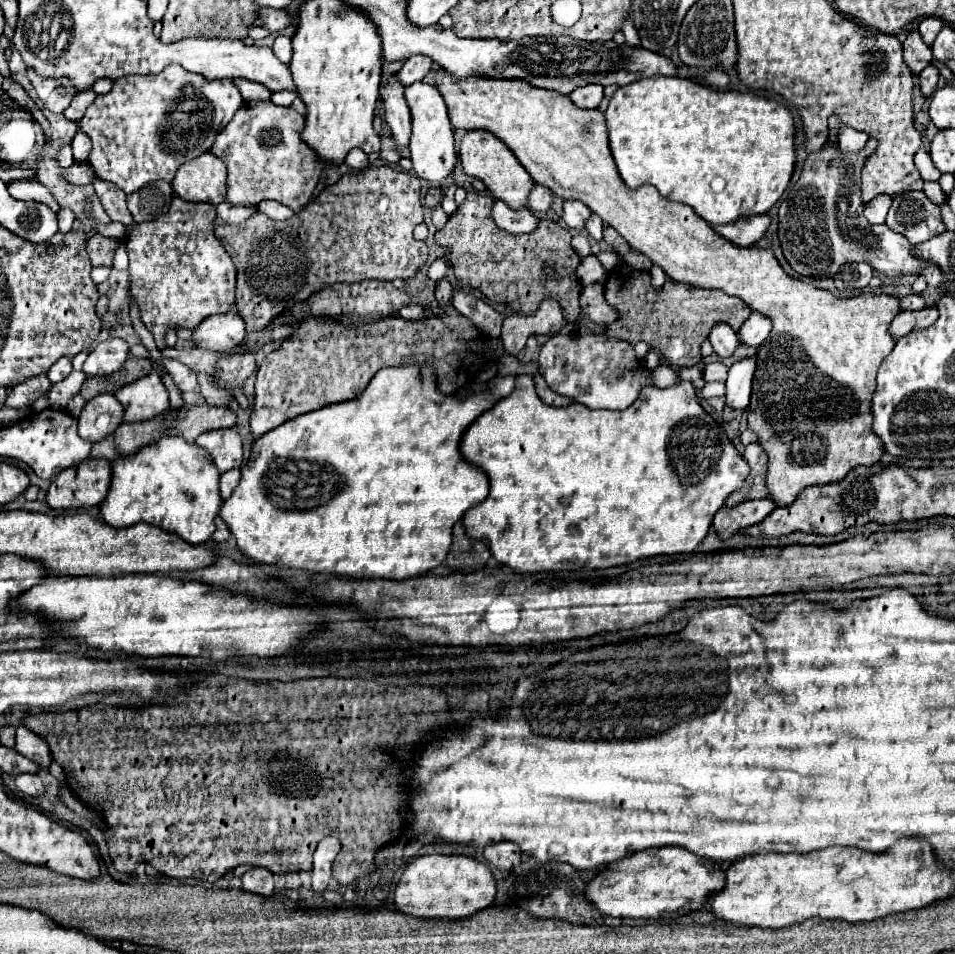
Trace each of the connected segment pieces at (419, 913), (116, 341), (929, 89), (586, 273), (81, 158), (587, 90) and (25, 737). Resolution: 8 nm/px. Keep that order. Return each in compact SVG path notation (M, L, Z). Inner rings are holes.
M425 854L417 856L403 872L395 890L395 904L415 918L465 918L495 900L495 878L487 864L465 854Z
M107 338L89 352L83 370L89 376L107 376L117 372L127 358L129 358L127 342L121 338Z
M929 64L929 66L919 74L919 90L921 90L921 94L923 94L925 98L935 92L937 80L939 80L939 70L937 70L933 64Z
M587 256L587 258L583 258L583 262L581 262L579 268L577 268L577 278L581 280L583 286L593 284L593 282L605 284L607 274L609 274L609 272L601 266L601 262L599 262L595 256Z
M77 132L77 136L73 138L71 146L73 146L75 162L85 162L87 156L89 156L89 150L91 150L91 140L83 132Z
M589 84L585 88L579 88L575 90L571 96L571 102L583 110L591 110L591 108L597 108L603 100L603 88L597 86L597 84Z
M25 726L17 728L15 750L19 754L23 754L25 758L29 758L31 762L35 762L37 766L41 766L41 768L49 768L49 764L53 762L47 742L41 736L37 736L35 732L31 732L29 728L25 728Z

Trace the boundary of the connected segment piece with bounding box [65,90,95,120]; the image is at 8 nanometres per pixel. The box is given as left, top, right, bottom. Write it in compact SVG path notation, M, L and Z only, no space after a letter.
M85 90L85 94L77 94L77 98L71 102L69 108L65 110L69 120L81 120L83 112L87 110L87 106L95 100L95 92L93 90Z

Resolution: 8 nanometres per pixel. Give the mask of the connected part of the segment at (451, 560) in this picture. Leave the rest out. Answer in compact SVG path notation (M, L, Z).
M457 522L453 528L453 546L447 556L447 564L459 572L475 572L485 566L491 552L485 542L469 538L463 522Z

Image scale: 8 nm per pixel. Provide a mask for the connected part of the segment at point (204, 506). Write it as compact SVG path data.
M165 436L161 442L153 442L153 446L145 446L145 450L137 450L133 458L115 458L111 486L101 502L101 516L113 528L125 528L137 522L147 522L159 526L163 530L175 532L189 544L205 544L215 532L215 514L219 512L223 500L219 496L219 472L213 466L211 454L197 446L189 444L179 436Z

